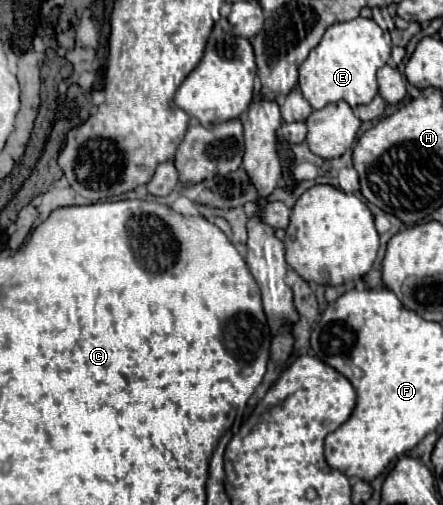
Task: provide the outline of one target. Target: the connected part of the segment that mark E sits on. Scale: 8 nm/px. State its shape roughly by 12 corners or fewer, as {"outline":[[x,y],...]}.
{"outline":[[369,18],[327,28],[299,66],[313,110],[377,96],[391,38]]}

